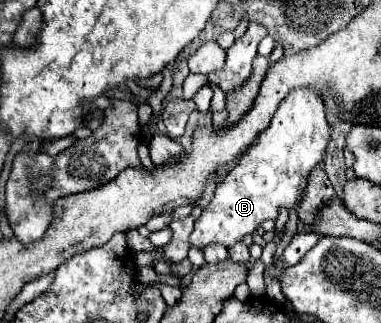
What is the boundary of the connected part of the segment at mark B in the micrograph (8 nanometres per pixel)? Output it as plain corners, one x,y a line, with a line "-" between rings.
307,89
293,91
279,109
275,111
269,127
257,137
257,141
241,155
239,163
227,173
227,177
217,185
217,191
209,203
209,207
201,213
201,217
195,221
195,229
191,233
191,245
205,249
209,243
221,243
221,245
233,245
241,241
245,235
253,233
265,219
277,219
279,209
285,207
287,211
295,209
297,203
303,197
303,191
307,187
307,179
311,171
325,161
325,151
331,141
331,127
325,119
325,107
319,95

